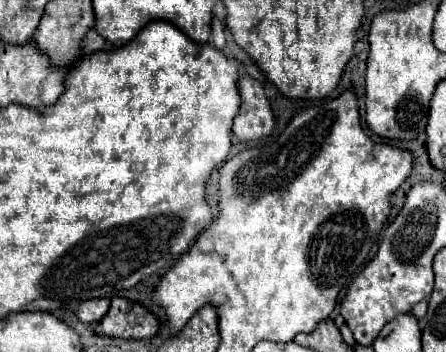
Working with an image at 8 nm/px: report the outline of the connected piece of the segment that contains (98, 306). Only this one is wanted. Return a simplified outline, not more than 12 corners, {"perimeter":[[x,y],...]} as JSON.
{"perimeter":[[107,298],[81,302],[75,314],[97,324],[109,310]]}

